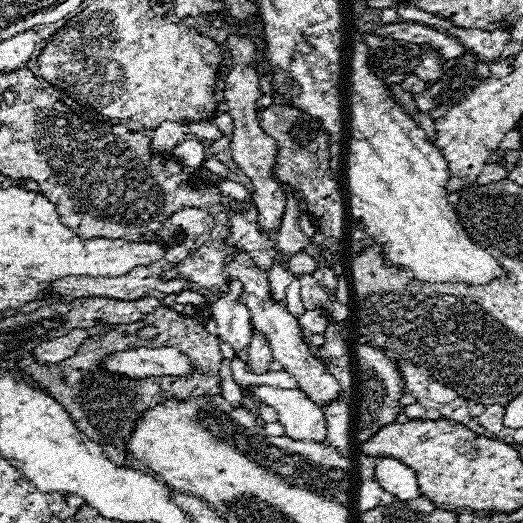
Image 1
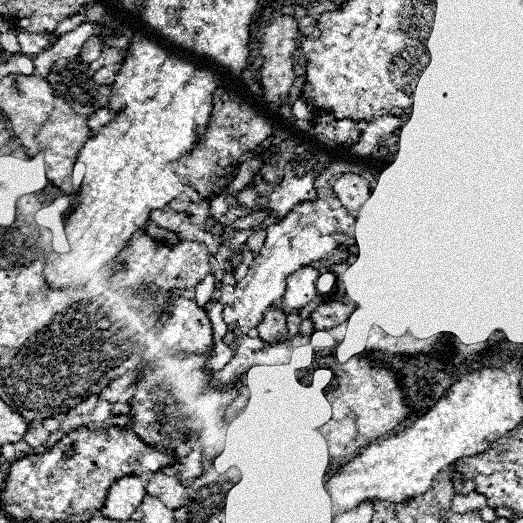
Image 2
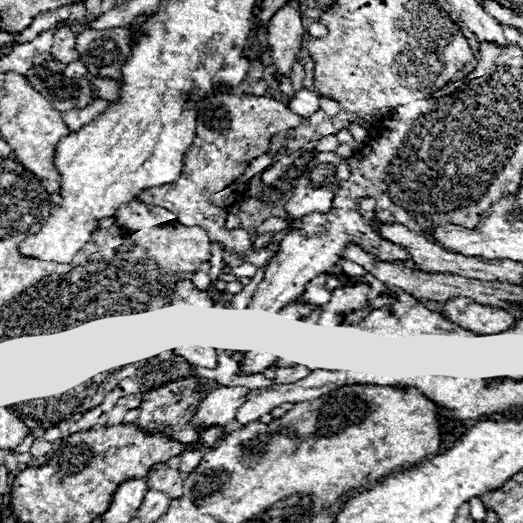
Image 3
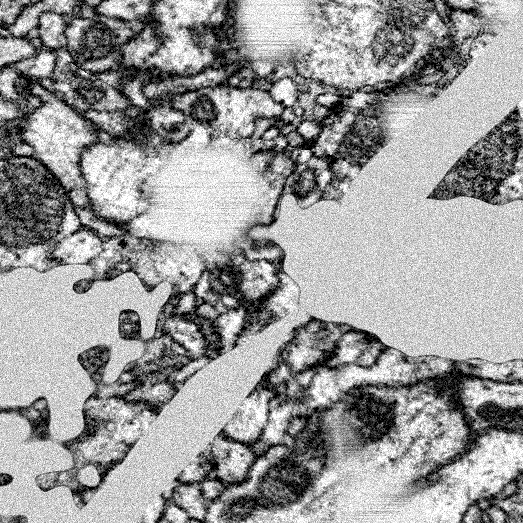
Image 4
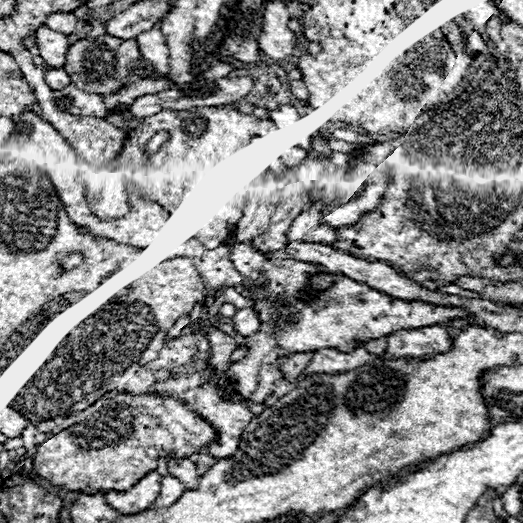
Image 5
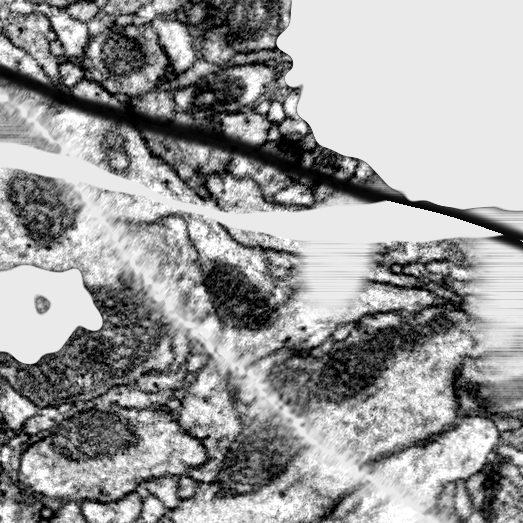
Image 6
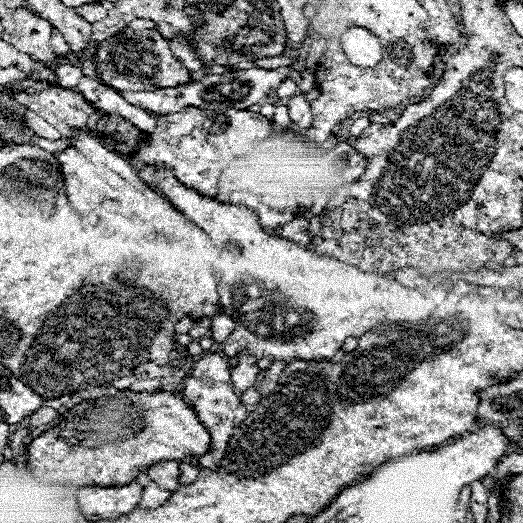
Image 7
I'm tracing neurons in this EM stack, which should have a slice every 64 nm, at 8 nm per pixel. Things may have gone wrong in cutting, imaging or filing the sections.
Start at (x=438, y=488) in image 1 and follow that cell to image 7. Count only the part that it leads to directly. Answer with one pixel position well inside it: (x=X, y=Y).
(x=106, y=442)

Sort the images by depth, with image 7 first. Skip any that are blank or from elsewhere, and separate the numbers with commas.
7, 6, 5, 4, 3, 2, 1

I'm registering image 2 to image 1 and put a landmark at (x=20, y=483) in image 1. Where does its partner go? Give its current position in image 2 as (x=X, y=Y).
(x=504, y=453)

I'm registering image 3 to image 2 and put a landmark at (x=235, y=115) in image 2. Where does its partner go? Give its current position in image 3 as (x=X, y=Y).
(x=219, y=147)

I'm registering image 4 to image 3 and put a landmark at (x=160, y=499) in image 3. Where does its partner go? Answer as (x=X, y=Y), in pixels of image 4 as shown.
(x=179, y=516)

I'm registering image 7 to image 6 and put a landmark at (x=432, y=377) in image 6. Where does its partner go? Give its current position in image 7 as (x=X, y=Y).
(x=445, y=385)

